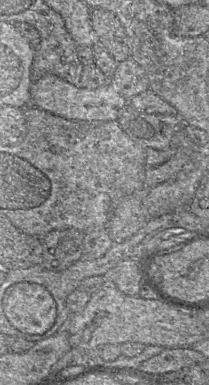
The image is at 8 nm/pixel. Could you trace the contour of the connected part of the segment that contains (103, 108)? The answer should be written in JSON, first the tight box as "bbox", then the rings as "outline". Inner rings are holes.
{"bbox":[30,74,127,122],"outline":[[[45,74],[32,82],[30,105],[52,115],[72,121],[104,122],[116,121],[127,100],[117,93],[110,83],[94,90],[74,86],[53,74]]]}

